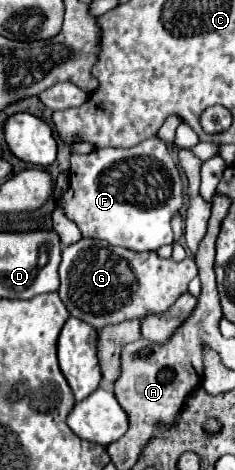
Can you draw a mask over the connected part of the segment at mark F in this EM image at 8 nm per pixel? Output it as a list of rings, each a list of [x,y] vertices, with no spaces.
[[[149,138],[133,148],[101,148],[91,154],[73,154],[69,168],[69,190],[55,202],[77,224],[85,238],[107,240],[109,244],[129,250],[159,250],[163,244],[173,244],[171,216],[183,204],[181,168],[173,154],[167,152],[165,142]]]

